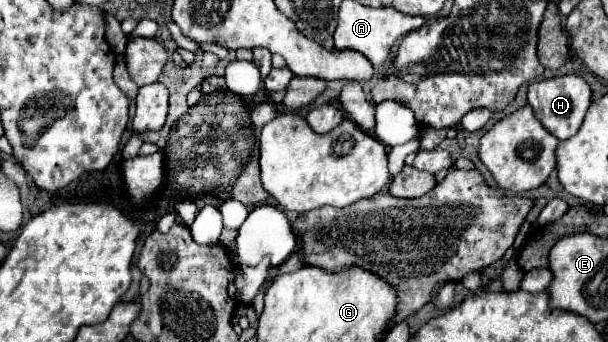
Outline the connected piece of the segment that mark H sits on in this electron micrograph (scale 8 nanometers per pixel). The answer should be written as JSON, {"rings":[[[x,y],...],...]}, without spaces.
{"rings":[[[560,75],[544,81],[534,81],[528,87],[528,105],[532,105],[534,115],[540,119],[540,123],[560,141],[578,133],[590,103],[592,103],[592,89],[578,75]]]}

